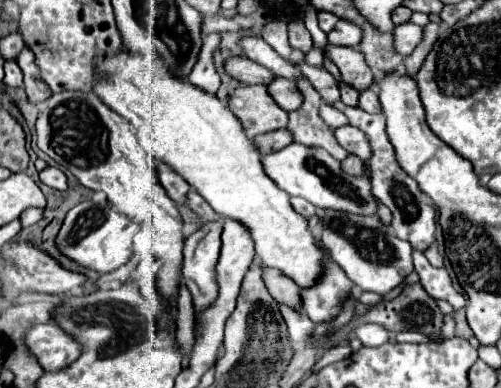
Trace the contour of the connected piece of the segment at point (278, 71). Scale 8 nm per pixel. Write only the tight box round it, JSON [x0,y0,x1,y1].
[242,38,300,78]

